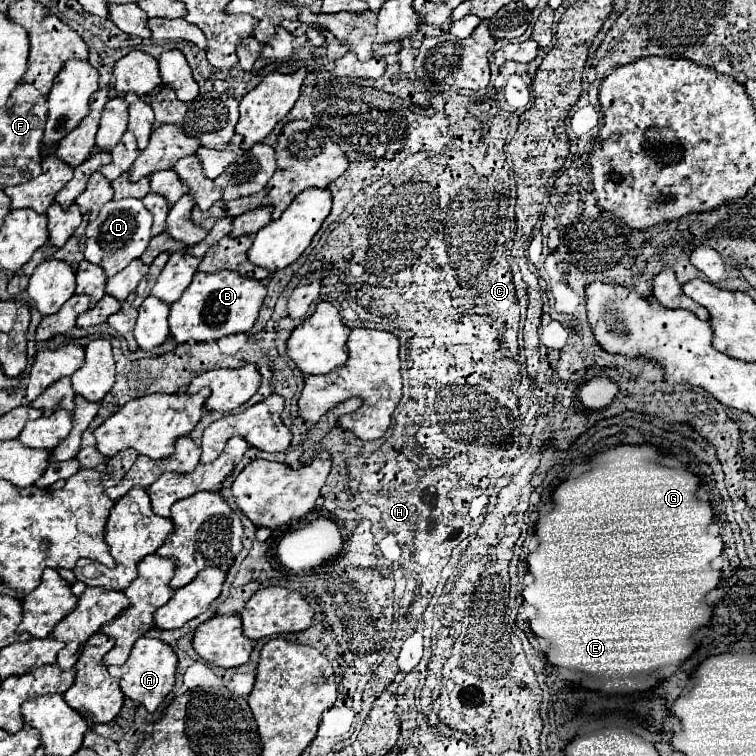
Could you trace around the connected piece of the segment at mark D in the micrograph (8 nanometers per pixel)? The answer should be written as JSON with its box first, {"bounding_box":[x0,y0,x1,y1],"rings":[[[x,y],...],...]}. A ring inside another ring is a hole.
{"bounding_box":[85,199,153,277],"rings":[[[119,199],[103,205],[101,213],[85,231],[85,259],[93,265],[103,267],[105,275],[111,277],[125,269],[133,259],[139,259],[151,241],[153,217],[139,199]]]}

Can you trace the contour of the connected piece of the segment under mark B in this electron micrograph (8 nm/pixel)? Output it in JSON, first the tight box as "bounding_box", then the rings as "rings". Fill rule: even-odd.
{"bounding_box":[169,271,267,343],"rings":[[[235,271],[221,273],[195,273],[191,285],[185,289],[179,301],[171,305],[169,313],[169,329],[177,343],[187,341],[219,341],[225,335],[245,333],[253,327],[259,307],[263,305],[267,289],[261,281],[241,277]]]}

